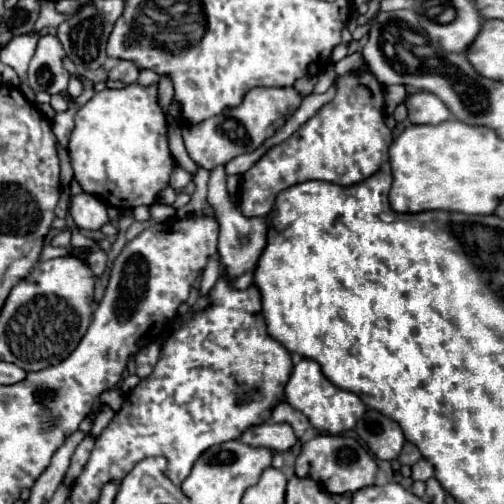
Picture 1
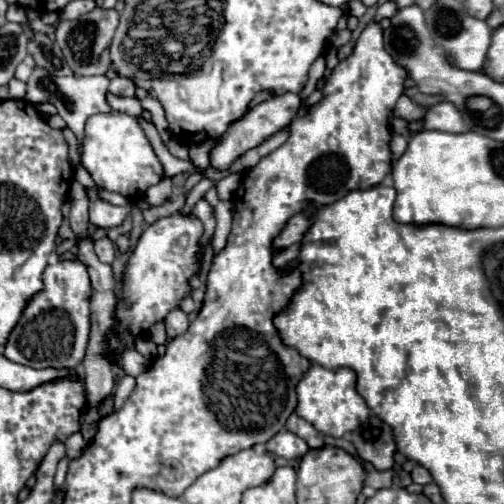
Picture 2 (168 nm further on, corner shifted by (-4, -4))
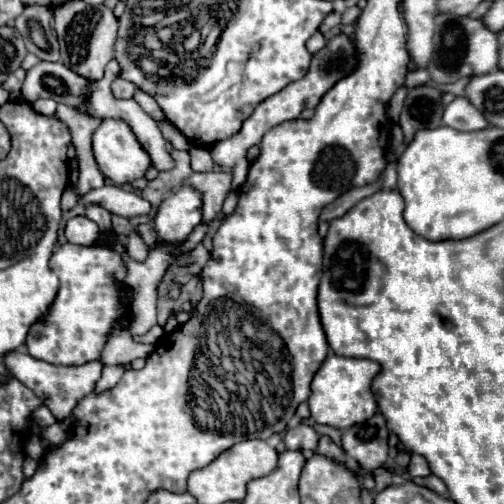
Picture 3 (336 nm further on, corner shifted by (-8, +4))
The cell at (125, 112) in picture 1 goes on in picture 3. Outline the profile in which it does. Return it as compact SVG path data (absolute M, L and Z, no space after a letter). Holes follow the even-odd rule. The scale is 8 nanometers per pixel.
M104 118L100 122L100 126L96 128L96 132L92 136L92 148L94 148L94 158L98 162L100 172L118 186L130 184L132 180L142 178L146 174L146 170L152 166L150 154L136 140L132 128L120 118Z

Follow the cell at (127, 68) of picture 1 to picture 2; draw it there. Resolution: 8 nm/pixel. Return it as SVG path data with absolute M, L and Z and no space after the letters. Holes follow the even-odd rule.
M116 76L112 82L110 82L110 94L114 94L114 96L134 96L134 90L136 90L136 86L134 86L134 82L132 80L126 80L126 78L120 78L120 76Z

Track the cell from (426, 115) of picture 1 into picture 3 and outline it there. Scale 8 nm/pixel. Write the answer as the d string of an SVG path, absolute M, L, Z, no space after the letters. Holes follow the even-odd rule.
M454 98L448 106L444 106L442 124L462 132L482 130L488 126L484 116L480 116L480 112L476 112L476 108L472 108L472 104L466 98Z

